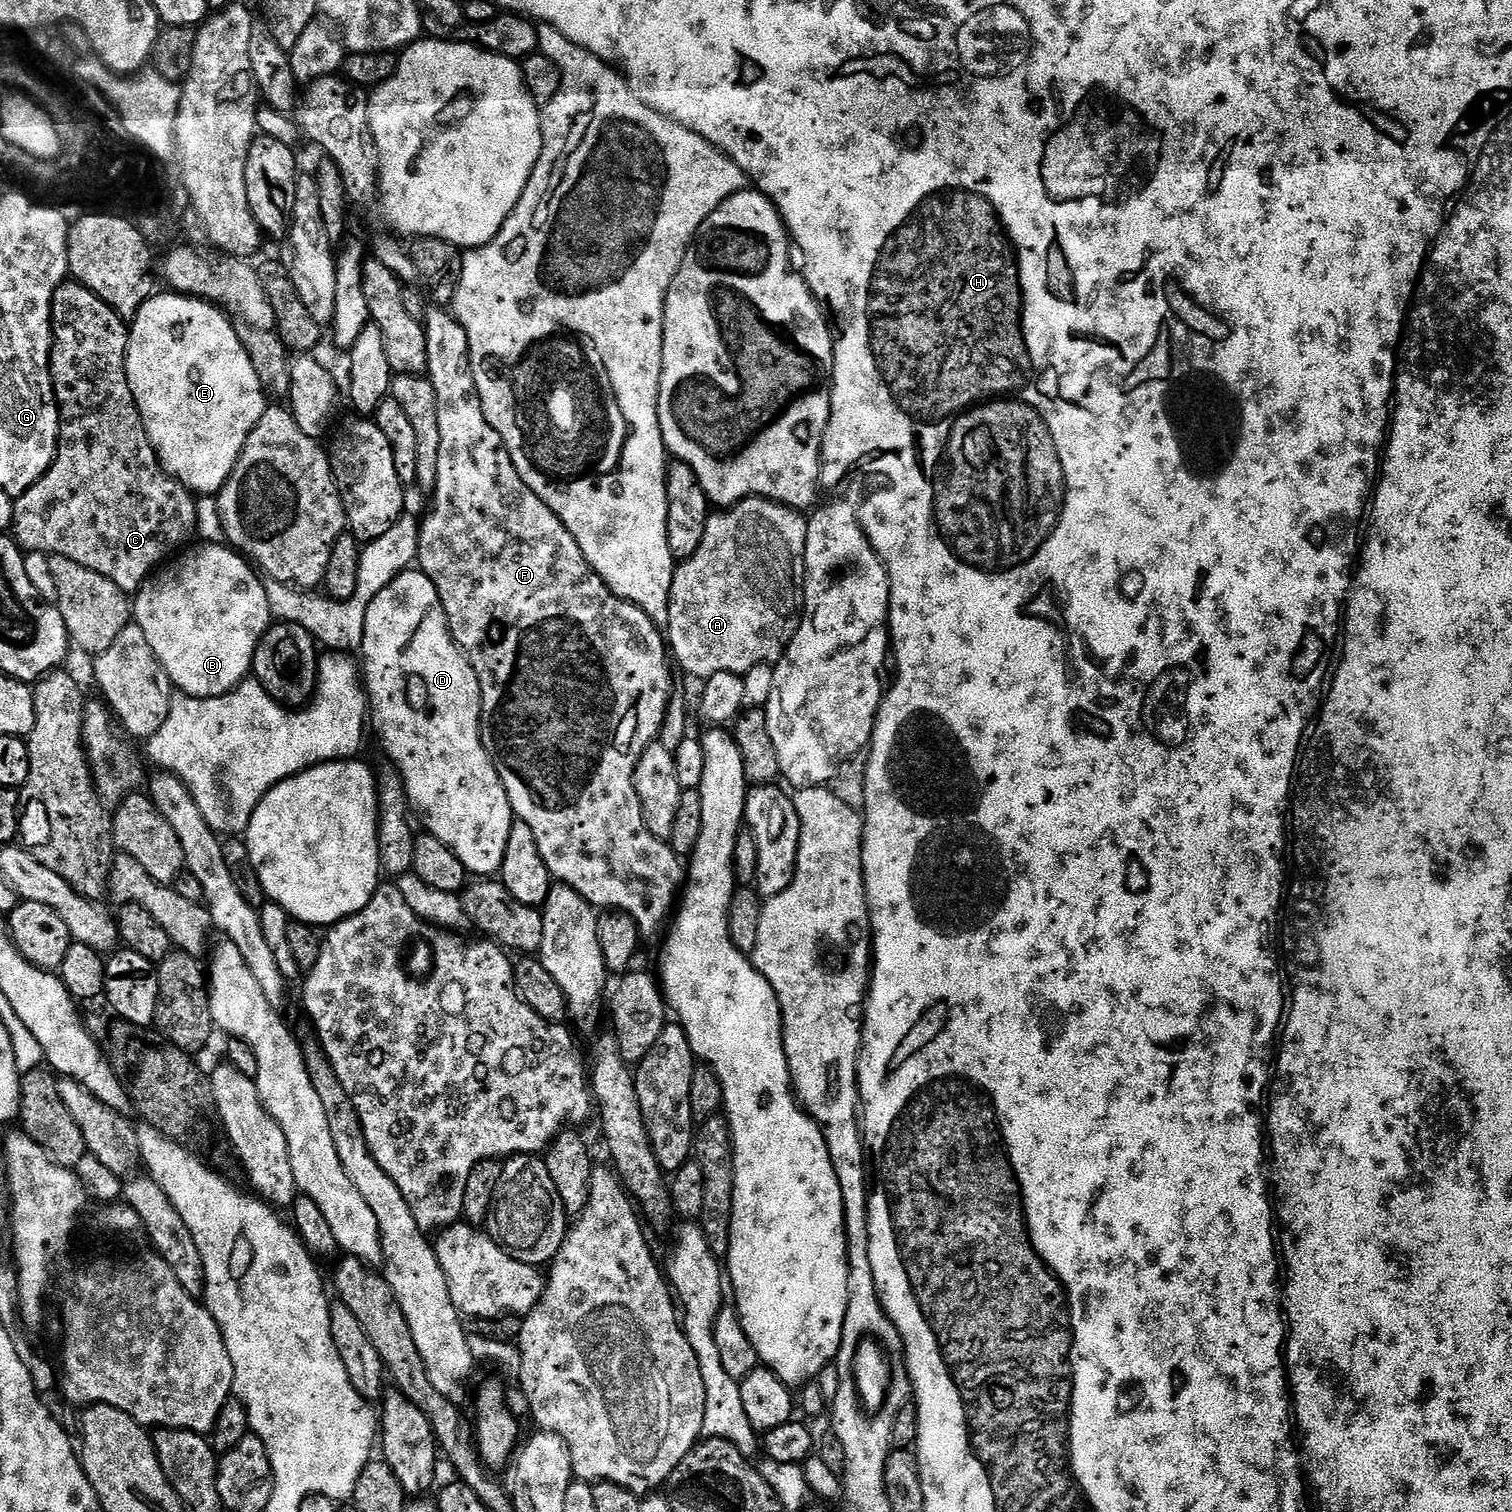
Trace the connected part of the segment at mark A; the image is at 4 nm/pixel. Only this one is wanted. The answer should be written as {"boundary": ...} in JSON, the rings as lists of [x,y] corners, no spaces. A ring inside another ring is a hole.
{"boundary":[[[750,496],[731,508],[709,515],[702,546],[694,550],[689,560],[677,563],[670,586],[666,644],[671,659],[680,663],[682,671],[701,678],[723,672],[743,674],[754,666],[772,664],[783,656],[802,615],[807,529],[807,519],[797,509],[763,500],[760,496]]]}

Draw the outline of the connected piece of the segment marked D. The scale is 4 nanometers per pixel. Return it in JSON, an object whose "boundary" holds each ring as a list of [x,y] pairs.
{"boundary":[[[405,570],[399,572],[387,586],[381,590],[370,602],[366,610],[364,619],[364,641],[358,650],[359,655],[364,655],[362,660],[362,683],[364,691],[368,697],[368,707],[370,709],[371,727],[376,727],[376,732],[380,735],[380,744],[384,747],[384,752],[393,760],[394,768],[404,781],[404,789],[407,792],[409,805],[413,809],[420,811],[420,816],[424,819],[427,835],[433,836],[442,842],[457,856],[458,860],[468,874],[476,878],[492,878],[497,875],[506,858],[506,842],[510,842],[510,830],[514,813],[510,806],[508,792],[502,786],[502,778],[486,750],[486,746],[480,737],[480,711],[482,710],[482,694],[480,693],[480,683],[478,674],[474,666],[465,656],[455,640],[452,639],[452,631],[448,628],[448,615],[442,606],[442,598],[434,586],[434,582],[426,573],[419,570]]]}

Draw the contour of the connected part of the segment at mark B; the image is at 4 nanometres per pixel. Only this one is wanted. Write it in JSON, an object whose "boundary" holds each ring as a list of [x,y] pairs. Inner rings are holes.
{"boundary":[[[223,543],[198,544],[197,548],[189,547],[181,551],[175,559],[165,563],[155,575],[144,581],[134,596],[134,623],[140,627],[142,634],[146,634],[150,650],[154,650],[173,685],[185,696],[205,700],[224,696],[252,672],[256,647],[273,619],[264,589],[265,581],[258,575],[257,569],[241,553]]]}

